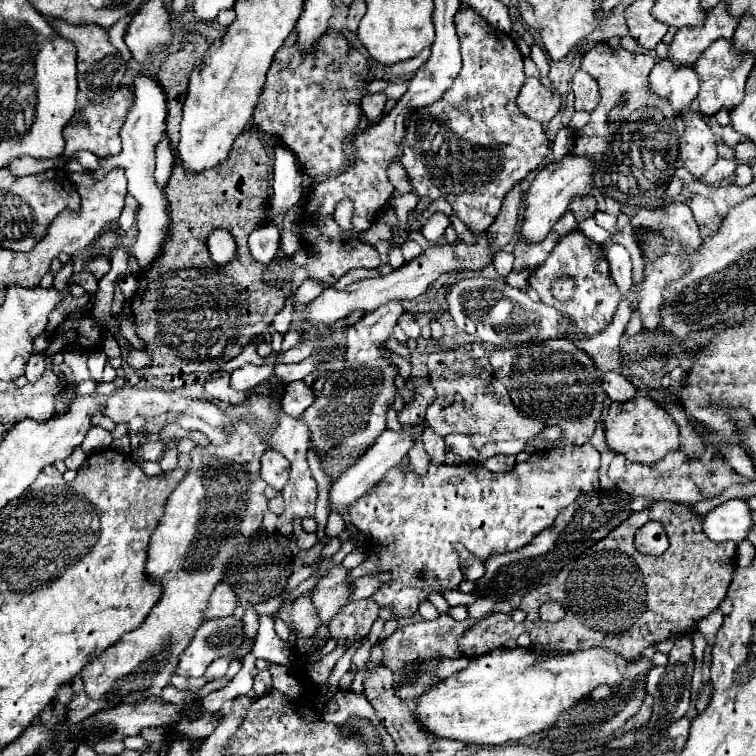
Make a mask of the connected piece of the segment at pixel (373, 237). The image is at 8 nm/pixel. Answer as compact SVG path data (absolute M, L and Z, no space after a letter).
M382 222L374 223L367 231L359 235L362 243L375 245L379 240L390 240L392 237L392 229Z

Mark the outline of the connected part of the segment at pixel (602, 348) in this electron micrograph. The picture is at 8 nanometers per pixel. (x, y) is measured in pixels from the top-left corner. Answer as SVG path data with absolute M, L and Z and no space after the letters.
M623 301L617 309L617 317L609 323L609 327L605 327L603 333L597 333L589 339L573 339L573 343L577 345L577 349L585 351L589 355L589 359L593 359L593 365L597 367L599 375L607 373L607 371L617 371L625 377L631 379L631 383L639 389L645 391L649 397L653 397L655 401L665 401L665 393L645 385L635 373L631 373L625 365L623 365L623 353L621 353L621 335L627 327L631 319L631 309L629 303Z

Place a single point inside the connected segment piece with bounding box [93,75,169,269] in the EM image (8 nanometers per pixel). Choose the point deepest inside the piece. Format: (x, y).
(144, 128)

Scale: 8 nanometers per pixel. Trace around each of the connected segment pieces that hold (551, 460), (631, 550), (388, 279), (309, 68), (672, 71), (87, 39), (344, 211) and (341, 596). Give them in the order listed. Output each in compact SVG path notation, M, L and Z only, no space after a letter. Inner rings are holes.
M591 443L559 447L559 453L545 451L537 457L537 461L517 463L513 473L517 479L493 479L493 473L485 467L477 463L461 463L429 465L427 475L419 477L413 473L411 465L407 467L407 473L401 473L401 467L393 467L371 493L357 499L357 503L349 507L349 517L361 533L371 537L369 551L379 557L379 569L373 575L391 573L391 579L371 595L371 601L381 607L389 607L393 617L413 617L417 607L427 601L431 593L443 595L445 589L459 589L463 571L457 545L463 545L481 563L495 553L521 549L537 533L551 527L555 517L581 493L599 487L599 451Z
M657 501L633 513L605 539L563 567L551 583L525 593L523 611L527 619L523 623L513 623L511 617L503 613L491 613L459 637L459 653L469 659L479 657L489 649L503 647L509 639L517 639L521 631L527 631L537 651L567 653L605 647L627 661L635 661L643 649L659 641L693 633L695 621L715 611L725 599L735 571L737 549L733 541L713 543L707 539L701 531L701 519L703 517L691 515L691 507L673 501ZM647 521L659 521L667 531L669 549L661 557L641 555L633 545L637 529ZM549 599L559 601L565 609L565 617L557 623L539 619L539 607Z
M477 233L477 243L475 245L465 245L461 241L457 241L455 245L435 245L429 247L423 255L419 255L415 261L411 261L409 265L401 267L399 271L391 273L391 275L383 275L379 279L363 279L363 281L355 281L345 289L325 289L317 299L313 299L311 303L307 303L305 313L303 313L303 321L309 323L311 327L329 327L341 319L347 319L353 311L365 311L371 313L377 307L389 303L389 301L405 301L405 299L417 299L419 295L423 295L427 291L427 287L443 273L449 273L453 269L483 269L487 267L487 255L489 255L489 239L485 233Z
M325 33L319 39L319 45L313 53L303 55L299 51L299 45L283 47L275 53L275 65L269 67L267 80L260 95L259 103L255 107L255 123L265 133L281 137L281 143L289 147L301 169L307 175L327 175L327 173L341 173L347 165L347 157L343 151L345 139L357 129L359 125L359 113L361 113L361 97L367 87L363 77L369 73L367 59L353 49L347 39L339 33Z
M661 59L655 63L649 75L649 87L655 95L665 97L673 113L679 117L689 111L691 101L699 95L699 79L691 67L675 69L669 59Z
M61 19L51 21L53 29L63 35L65 39L73 39L77 47L77 81L79 81L79 91L87 95L91 103L109 103L113 93L121 87L121 79L125 75L125 61L121 59L121 53L111 45L109 35L105 29L85 23L85 25L71 25Z
M344 199L340 201L335 209L333 217L336 223L344 230L351 230L351 217L353 216L353 201Z
M337 565L311 591L311 601L321 623L331 621L331 617L349 601L351 587L347 585L347 573L349 571L343 565Z

